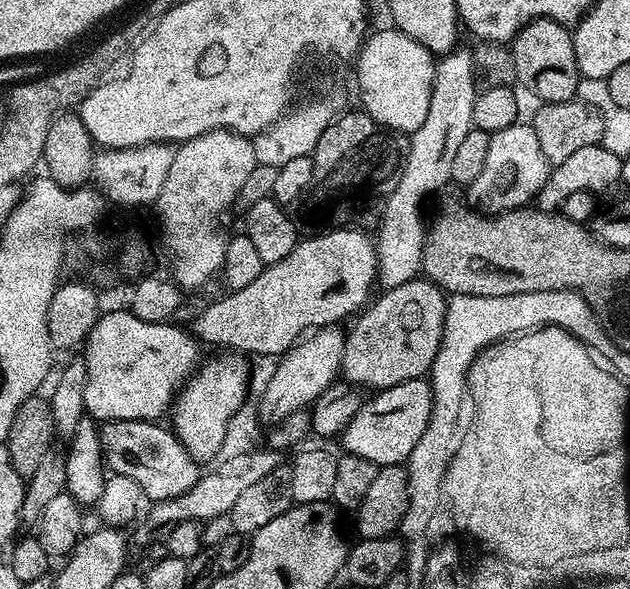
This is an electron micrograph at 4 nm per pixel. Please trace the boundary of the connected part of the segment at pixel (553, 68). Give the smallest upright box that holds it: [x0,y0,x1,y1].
[510,19,582,103]

